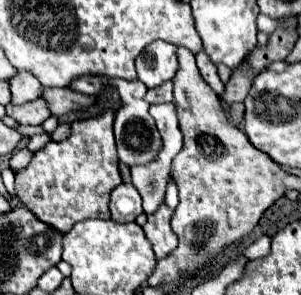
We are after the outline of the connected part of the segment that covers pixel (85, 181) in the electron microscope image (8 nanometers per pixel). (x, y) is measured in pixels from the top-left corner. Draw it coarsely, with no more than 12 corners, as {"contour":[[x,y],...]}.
{"contour":[[114,110],[72,124],[16,174],[36,218],[66,234],[110,218],[122,182]]}

